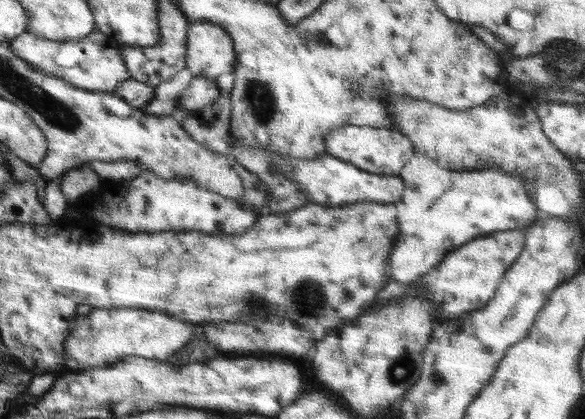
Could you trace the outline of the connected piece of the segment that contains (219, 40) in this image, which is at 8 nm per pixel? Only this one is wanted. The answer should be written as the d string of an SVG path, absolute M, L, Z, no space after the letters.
M192 21L186 35L186 64L194 77L218 78L220 74L234 72L237 54L232 46L232 39L221 26L208 21Z

